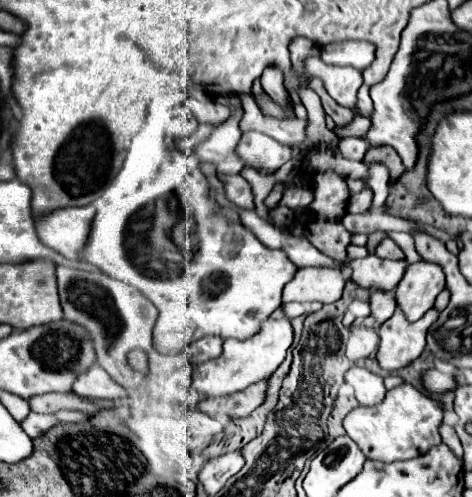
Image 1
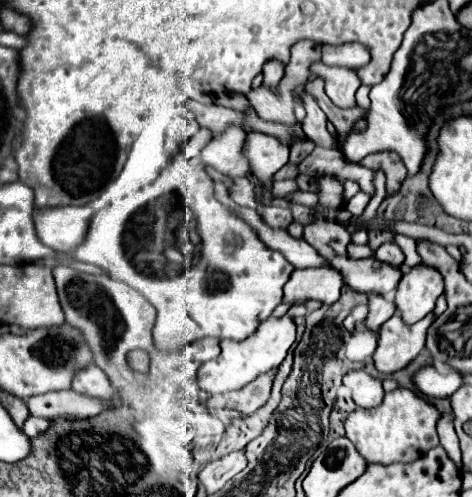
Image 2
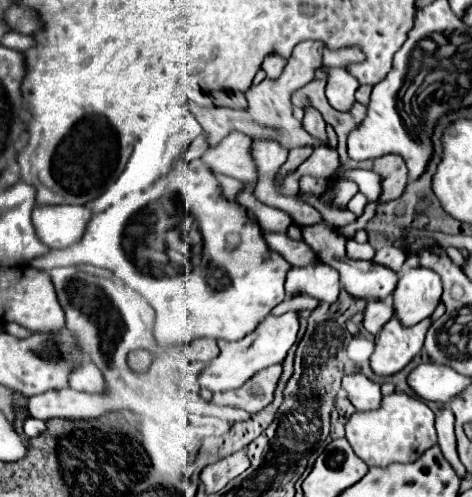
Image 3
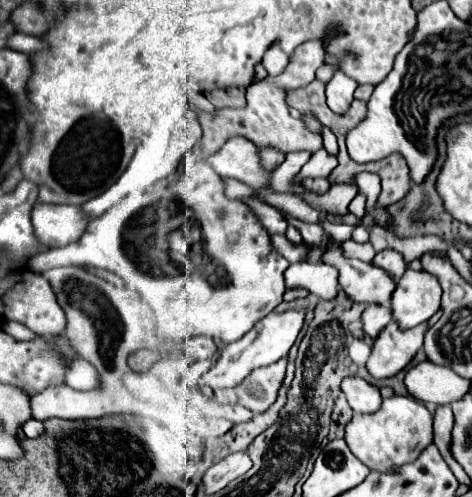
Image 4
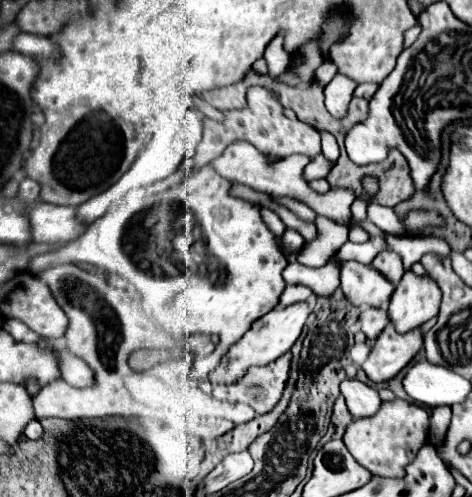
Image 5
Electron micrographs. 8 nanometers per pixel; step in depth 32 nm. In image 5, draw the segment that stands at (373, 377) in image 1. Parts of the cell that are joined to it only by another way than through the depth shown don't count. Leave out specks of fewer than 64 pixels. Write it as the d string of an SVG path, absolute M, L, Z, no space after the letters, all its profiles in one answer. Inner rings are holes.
M342 380L340 384L340 392L346 398L348 410L354 418L364 418L364 416L372 416L378 412L382 400L378 396L378 392L374 388L370 388L368 384L360 382L360 380Z

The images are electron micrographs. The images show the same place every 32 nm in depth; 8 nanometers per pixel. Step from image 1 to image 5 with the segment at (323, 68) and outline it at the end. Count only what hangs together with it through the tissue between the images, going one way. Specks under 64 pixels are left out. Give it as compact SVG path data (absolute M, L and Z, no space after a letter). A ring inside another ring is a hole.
M340 72L332 78L332 82L324 90L326 108L328 108L328 112L332 112L332 116L336 116L336 118L346 116L354 88L356 88L356 82L350 80L348 76L340 74Z

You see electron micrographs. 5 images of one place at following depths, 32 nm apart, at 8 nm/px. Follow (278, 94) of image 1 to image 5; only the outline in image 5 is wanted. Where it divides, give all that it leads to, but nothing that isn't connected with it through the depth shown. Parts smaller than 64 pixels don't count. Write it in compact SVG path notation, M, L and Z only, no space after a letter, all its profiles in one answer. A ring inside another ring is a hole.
M276 36L276 40L272 40L268 44L268 48L264 52L264 60L266 60L266 66L268 66L268 74L270 76L278 76L280 72L284 72L284 68L288 68L290 54L284 52L280 36Z

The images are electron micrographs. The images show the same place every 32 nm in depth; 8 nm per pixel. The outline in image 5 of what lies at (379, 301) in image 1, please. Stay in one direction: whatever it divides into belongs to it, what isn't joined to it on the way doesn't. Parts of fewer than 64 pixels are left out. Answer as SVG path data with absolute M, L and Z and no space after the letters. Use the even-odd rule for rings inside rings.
M364 308L360 314L360 322L362 322L362 332L374 340L378 338L378 334L384 330L384 326L390 322L388 318L388 310L380 310L380 308Z

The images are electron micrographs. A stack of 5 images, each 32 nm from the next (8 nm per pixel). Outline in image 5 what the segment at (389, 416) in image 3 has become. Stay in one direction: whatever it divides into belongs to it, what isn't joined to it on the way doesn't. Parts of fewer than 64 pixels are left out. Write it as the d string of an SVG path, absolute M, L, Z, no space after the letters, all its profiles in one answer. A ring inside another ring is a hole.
M394 398L382 402L380 410L374 416L352 420L346 428L344 444L350 450L350 454L372 474L404 476L404 466L410 464L416 458L418 450L428 442L428 432L430 414L426 412L426 408L412 400Z

